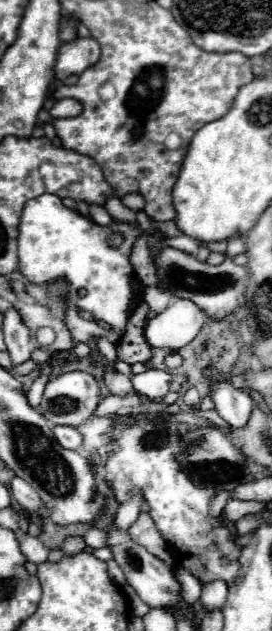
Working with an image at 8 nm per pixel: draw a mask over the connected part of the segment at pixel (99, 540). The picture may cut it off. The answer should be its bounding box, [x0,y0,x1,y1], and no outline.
[84,527,108,549]

